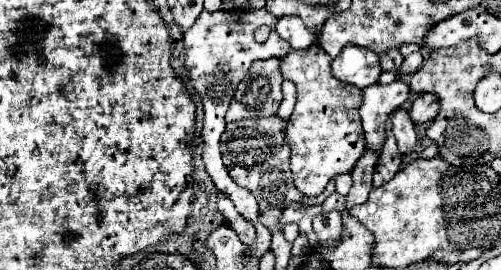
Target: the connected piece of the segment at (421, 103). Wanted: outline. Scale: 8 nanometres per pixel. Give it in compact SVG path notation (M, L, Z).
M421 93L409 111L413 123L429 123L439 113L439 99L433 93Z

